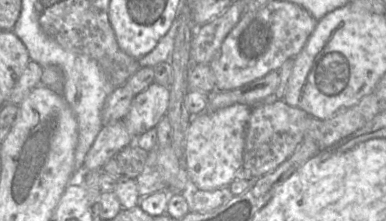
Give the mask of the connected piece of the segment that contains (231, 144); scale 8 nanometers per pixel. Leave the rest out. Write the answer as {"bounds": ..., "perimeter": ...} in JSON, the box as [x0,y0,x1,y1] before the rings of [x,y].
{"bounds":[184,103,252,190],"perimeter":[[[235,103],[192,117],[186,132],[184,167],[193,189],[216,190],[229,187],[236,173],[243,168],[246,128],[252,107]]]}

